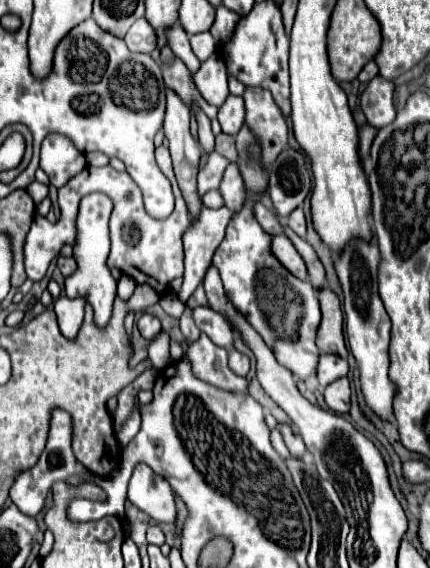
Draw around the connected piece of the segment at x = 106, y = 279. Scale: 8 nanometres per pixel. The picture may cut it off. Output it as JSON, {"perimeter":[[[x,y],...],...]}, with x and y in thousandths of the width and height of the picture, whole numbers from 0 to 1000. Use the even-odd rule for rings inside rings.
{"perimeter":[[[209,340],[186,354],[177,382],[177,424],[167,431],[177,477],[149,491],[149,516],[163,526],[195,523],[205,533],[214,533],[219,551],[233,558],[233,572],[251,569],[260,555],[260,530],[270,523],[270,491],[256,484],[256,474],[247,467],[256,445],[256,417],[251,417],[256,371],[260,371],[260,354],[242,340]]]}

